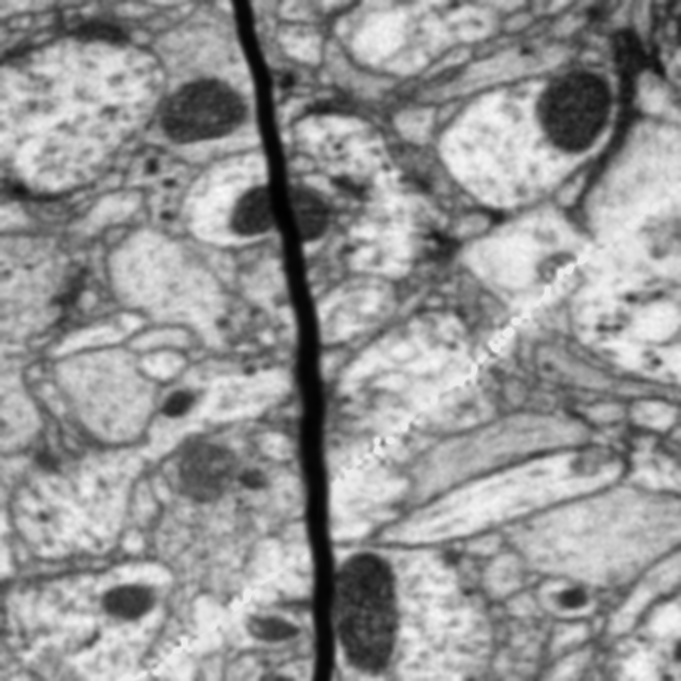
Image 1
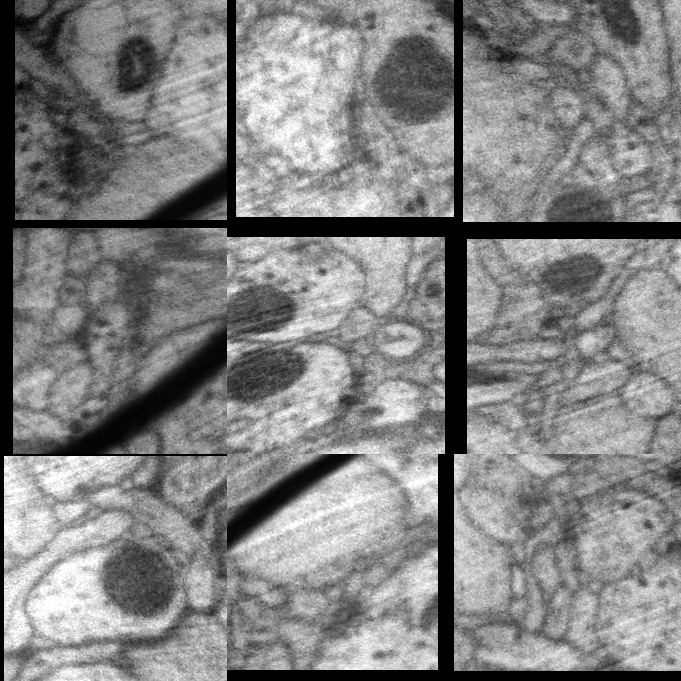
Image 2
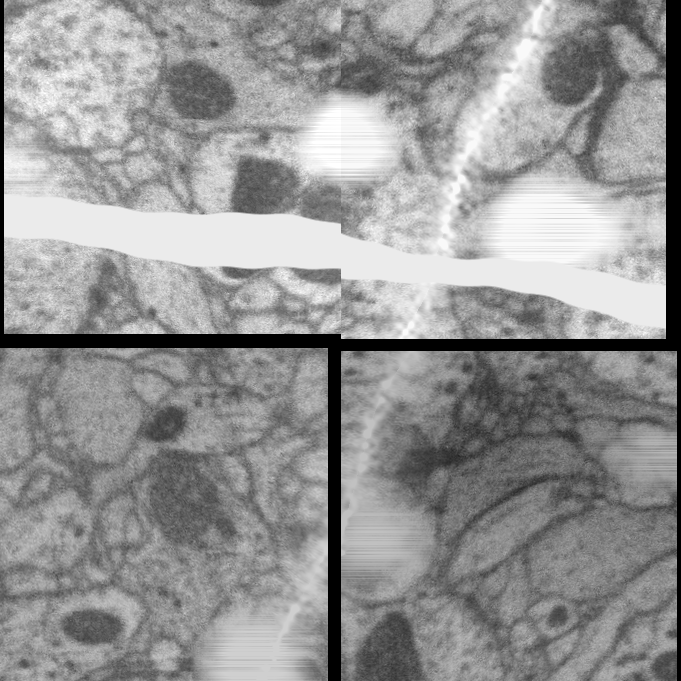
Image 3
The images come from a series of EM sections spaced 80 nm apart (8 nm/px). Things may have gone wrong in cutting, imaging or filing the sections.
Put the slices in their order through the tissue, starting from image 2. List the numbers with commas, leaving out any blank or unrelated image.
2, 1, 3

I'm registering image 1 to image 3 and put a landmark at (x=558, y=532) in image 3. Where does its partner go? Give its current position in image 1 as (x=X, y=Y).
(x=569, y=509)

